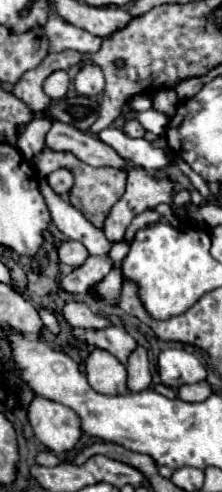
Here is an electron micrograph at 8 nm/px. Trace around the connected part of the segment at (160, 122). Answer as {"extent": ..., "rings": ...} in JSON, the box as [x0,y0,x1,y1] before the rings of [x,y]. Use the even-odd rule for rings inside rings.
{"extent":[136,110,168,134],"rings":[[[146,110],[146,112],[140,112],[136,114],[136,120],[148,130],[148,132],[154,132],[154,134],[164,134],[166,132],[166,126],[168,126],[168,116],[158,112],[158,110]]]}

